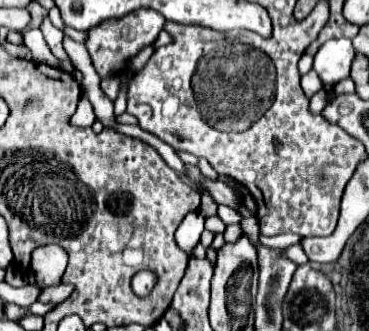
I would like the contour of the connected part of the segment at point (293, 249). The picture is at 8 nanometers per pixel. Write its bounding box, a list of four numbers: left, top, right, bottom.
[282,245,308,265]

